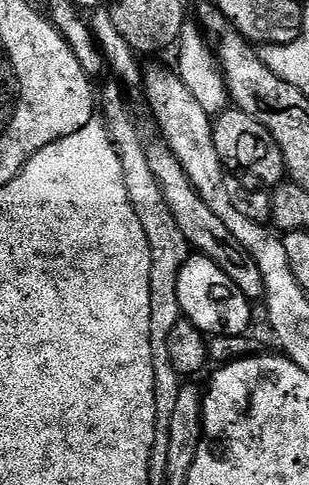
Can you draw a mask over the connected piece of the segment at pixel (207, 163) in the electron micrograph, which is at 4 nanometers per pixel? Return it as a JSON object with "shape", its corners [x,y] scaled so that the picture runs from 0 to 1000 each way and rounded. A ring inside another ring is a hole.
{"shape":[[[531,140],[521,148],[463,151],[466,181],[479,188],[479,214],[505,237],[505,256],[518,262],[528,295],[589,334],[589,351],[638,384],[718,384],[731,369],[725,336],[712,332],[689,241],[660,225],[644,196],[608,184],[608,173],[570,148]]]}

